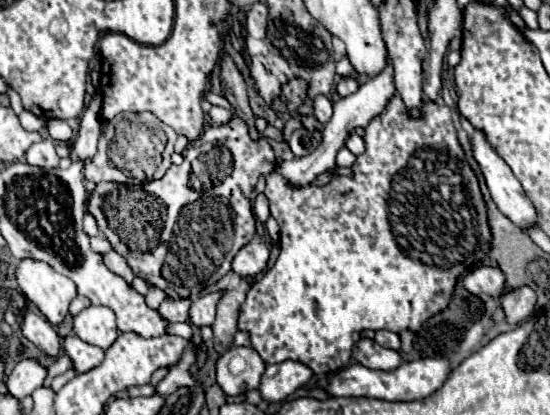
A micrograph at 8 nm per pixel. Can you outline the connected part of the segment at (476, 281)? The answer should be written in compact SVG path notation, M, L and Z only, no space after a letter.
M477 266L473 272L463 276L463 286L479 296L479 294L487 294L497 298L499 292L503 290L505 284L505 276L497 266Z

